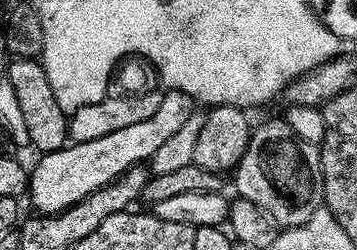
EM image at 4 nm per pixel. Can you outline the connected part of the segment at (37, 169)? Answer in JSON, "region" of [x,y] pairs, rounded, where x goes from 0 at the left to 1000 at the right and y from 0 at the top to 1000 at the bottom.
{"region":[[[465,356],[451,384],[445,436],[389,496],[367,496],[356,512],[333,512],[333,528],[308,528],[300,544],[277,544],[277,560],[244,560],[241,568],[207,568],[182,580],[174,600],[157,600],[140,616],[115,616],[92,680],[78,684],[81,736],[76,748],[76,796],[95,824],[101,852],[115,864],[162,856],[188,832],[207,824],[221,800],[255,784],[277,752],[311,736],[345,688],[364,680],[370,664],[415,652],[420,632],[445,608],[448,584],[479,548],[487,528],[501,528],[524,480],[546,464],[546,412],[532,376],[515,376],[499,360]]]}

